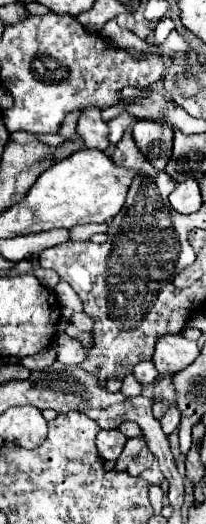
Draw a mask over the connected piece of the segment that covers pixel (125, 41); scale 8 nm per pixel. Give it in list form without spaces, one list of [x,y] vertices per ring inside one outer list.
[[[116,19],[109,20],[99,34],[118,48],[133,47],[148,54],[157,52],[156,46],[147,44],[145,40],[140,39],[131,31],[121,28]]]

